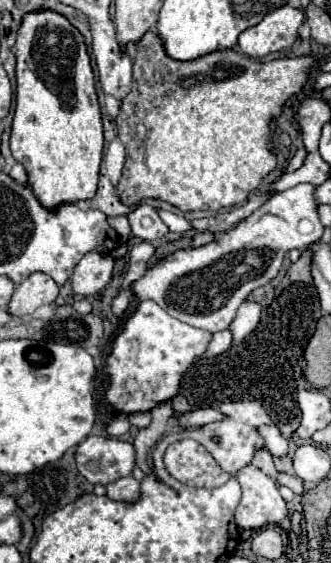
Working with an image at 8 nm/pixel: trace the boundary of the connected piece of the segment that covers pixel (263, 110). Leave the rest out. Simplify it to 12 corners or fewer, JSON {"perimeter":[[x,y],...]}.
{"perimeter":[[135,44],[117,194],[241,204],[313,56]]}

